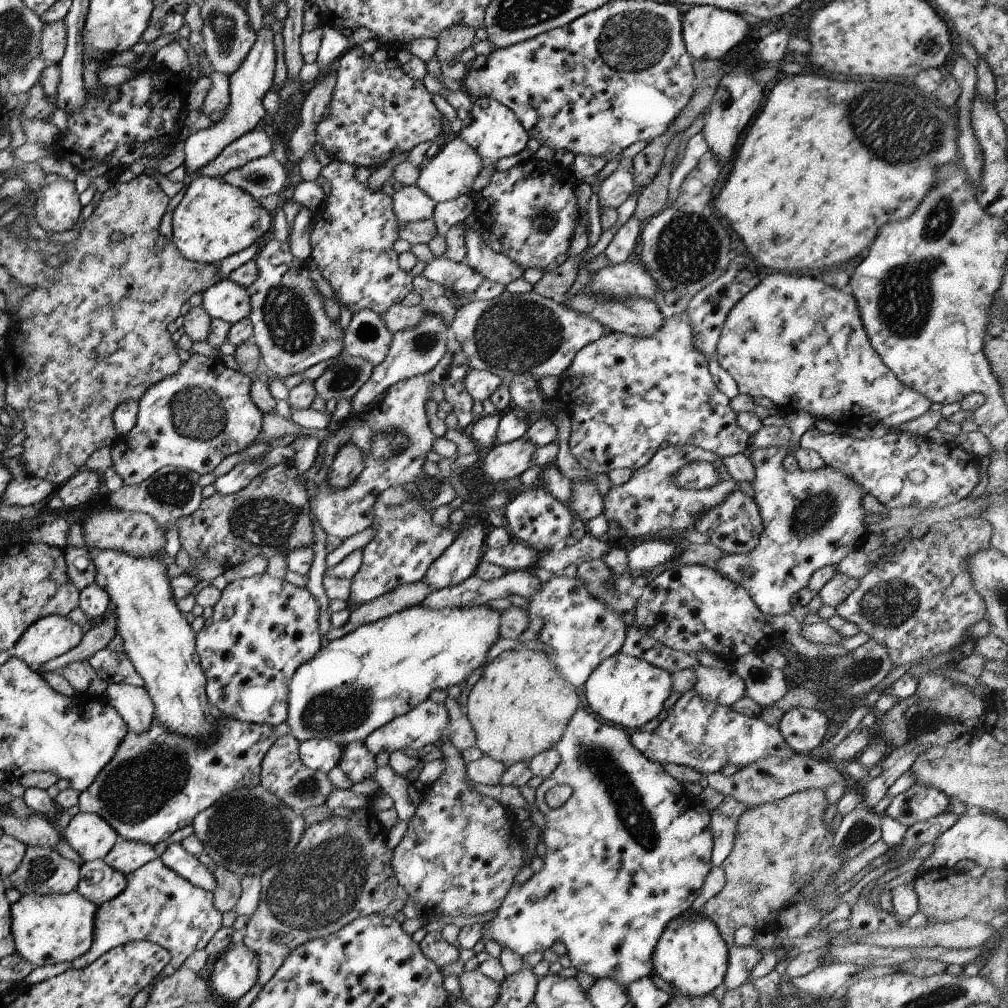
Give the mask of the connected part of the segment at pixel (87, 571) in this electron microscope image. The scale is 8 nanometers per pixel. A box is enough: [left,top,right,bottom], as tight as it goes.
[61,545,95,591]

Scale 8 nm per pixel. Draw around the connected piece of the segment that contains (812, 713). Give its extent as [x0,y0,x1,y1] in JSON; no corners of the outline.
[777,707,828,755]

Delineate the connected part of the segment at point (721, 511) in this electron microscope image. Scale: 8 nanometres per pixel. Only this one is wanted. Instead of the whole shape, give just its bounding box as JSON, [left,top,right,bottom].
[691,490,761,555]

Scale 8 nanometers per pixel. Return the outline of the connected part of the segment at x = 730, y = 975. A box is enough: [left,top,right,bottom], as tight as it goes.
[722,944,760,989]

